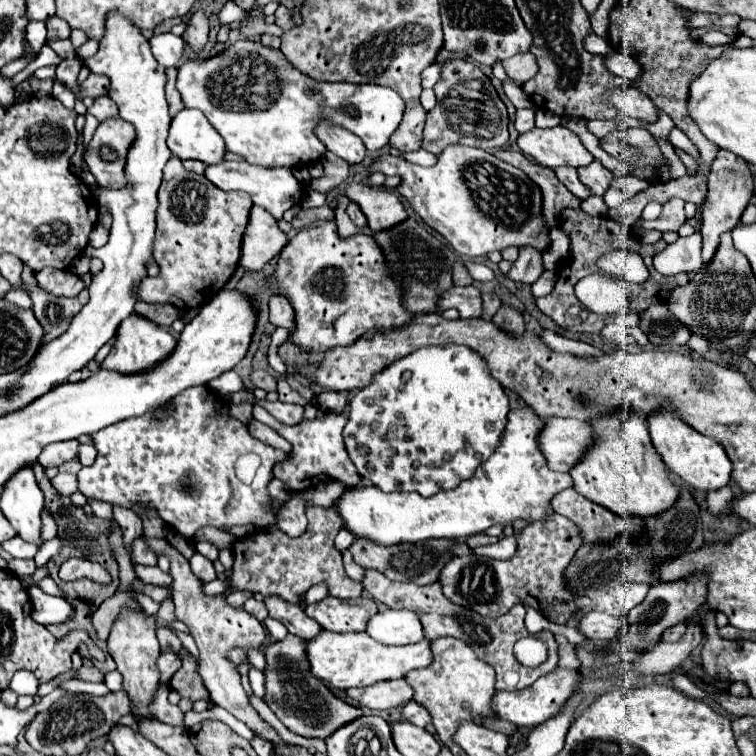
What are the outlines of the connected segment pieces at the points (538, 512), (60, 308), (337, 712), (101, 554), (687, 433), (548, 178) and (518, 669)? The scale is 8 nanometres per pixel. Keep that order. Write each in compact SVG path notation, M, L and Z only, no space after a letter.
M519 407L509 411L509 423L501 435L501 445L497 451L489 457L487 463L481 465L481 469L475 471L473 479L461 481L457 489L437 493L433 497L421 497L417 493L383 493L379 487L367 485L349 489L335 505L335 511L343 519L343 527L351 531L357 537L365 537L371 541L377 541L379 545L395 545L395 543L417 543L425 539L465 539L469 535L483 533L483 529L495 525L511 525L517 519L527 519L529 523L545 521L549 515L553 515L551 499L573 485L571 475L551 471L547 467L545 455L539 451L539 431L543 429L543 419L535 413L531 407Z
M23 269L23 283L29 285L27 293L33 299L33 311L35 317L39 319L39 323L45 329L45 343L49 343L51 339L59 337L63 331L67 331L71 319L75 317L75 313L79 313L83 309L83 305L89 301L89 293L87 289L83 289L79 293L79 297L67 299L67 297L55 297L47 291L43 291L35 279L35 273L31 269Z
M287 635L281 641L273 641L265 647L265 703L277 713L285 727L307 739L327 739L335 729L359 719L361 709L341 701L333 691L315 675L311 675L311 665L307 663L305 641L293 635Z
M35 463L35 467L33 467L33 471L35 471L35 477L37 477L37 483L39 483L39 487L41 487L41 491L43 491L43 495L45 495L45 509L55 517L55 523L57 523L57 531L59 531L59 537L67 543L67 545L63 545L61 547L61 551L55 555L55 557L51 557L51 561L47 563L47 569L49 569L49 575L57 581L57 585L59 585L59 577L57 577L57 571L59 571L59 567L61 567L61 563L65 561L65 559L69 559L69 557L81 557L81 559L89 559L89 561L95 561L95 563L99 563L99 565L103 565L109 573L111 573L111 577L113 577L113 583L105 589L105 591L109 591L105 597L113 597L115 595L115 591L117 591L117 583L119 583L119 565L117 565L117 561L115 561L115 555L113 555L113 549L111 549L111 545L109 545L109 535L111 535L111 521L105 521L105 519L97 519L97 517L87 517L85 513L83 513L83 509L81 507L75 507L75 505L69 505L69 507L65 507L65 503L63 503L63 497L53 489L53 485L49 483L49 479L47 479L47 475L45 475L45 469L39 465L39 463Z
M677 411L673 413L657 413L649 417L649 435L655 451L661 455L667 469L685 481L687 487L695 491L715 491L731 483L731 461L723 449L723 445L711 437L705 437L679 421Z
M497 149L495 157L511 163L519 169L523 169L543 191L543 217L547 221L547 227L555 227L559 225L559 215L565 207L573 207L579 209L579 199L557 179L557 175L553 173L553 169L541 167L537 163L531 163L521 151L509 151L509 149Z
M365 571L365 579L363 579L363 587L367 589L367 593L375 599L385 603L391 609L411 609L417 613L417 617L421 619L421 625L425 629L425 637L429 641L435 641L439 637L457 637L461 641L465 641L479 659L487 661L489 665L495 667L497 673L497 689L499 691L519 691L525 689L527 685L531 685L533 681L537 681L541 675L553 671L557 667L559 655L557 655L557 641L553 637L553 633L549 630L543 630L535 636L543 639L549 645L549 659L535 669L527 669L523 665L519 665L513 657L513 645L515 641L523 639L530 635L525 629L525 607L515 605L507 615L501 615L497 619L489 619L489 617L481 617L475 611L469 611L465 607L459 607L455 603L451 603L443 593L441 593L441 585L439 583L431 583L427 587L419 587L415 583L397 583L387 579L383 573L379 571Z

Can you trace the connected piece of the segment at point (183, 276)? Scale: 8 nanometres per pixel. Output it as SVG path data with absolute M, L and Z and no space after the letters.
M171 157L163 169L163 183L159 187L159 207L157 207L157 233L153 241L153 259L159 265L157 277L146 276L139 283L139 301L145 303L169 303L181 311L203 307L207 301L219 293L225 283L233 277L239 257L241 257L241 241L245 227L249 223L249 211L253 201L243 191L221 191L205 175L197 175L187 171L177 157Z

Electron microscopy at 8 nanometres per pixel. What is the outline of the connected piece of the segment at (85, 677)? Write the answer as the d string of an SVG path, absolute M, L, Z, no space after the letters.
M82 666L74 678L87 682L102 683L104 681L104 674L101 673L96 667L89 668Z

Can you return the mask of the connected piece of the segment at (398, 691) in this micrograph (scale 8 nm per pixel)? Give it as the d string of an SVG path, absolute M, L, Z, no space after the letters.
M405 679L381 681L381 683L375 683L371 687L347 691L347 695L351 699L355 699L361 707L375 709L375 711L379 711L379 709L387 711L387 709L401 707L413 699L413 693L415 691L411 691L411 687L405 683Z

